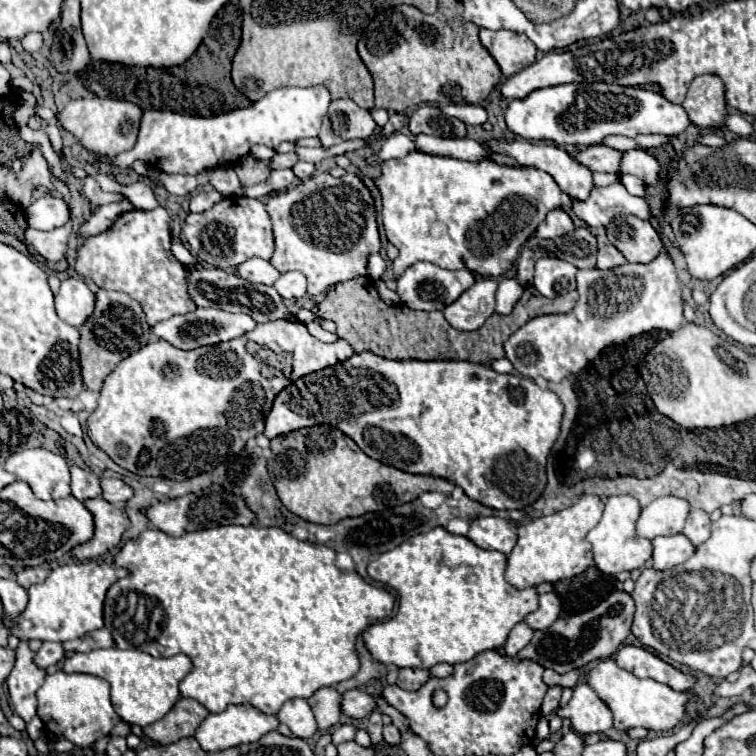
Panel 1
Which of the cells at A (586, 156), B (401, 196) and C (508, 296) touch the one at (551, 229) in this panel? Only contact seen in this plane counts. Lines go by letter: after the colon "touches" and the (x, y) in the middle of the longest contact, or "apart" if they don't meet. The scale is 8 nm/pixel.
A: apart
B: touches (544, 218)
C: apart

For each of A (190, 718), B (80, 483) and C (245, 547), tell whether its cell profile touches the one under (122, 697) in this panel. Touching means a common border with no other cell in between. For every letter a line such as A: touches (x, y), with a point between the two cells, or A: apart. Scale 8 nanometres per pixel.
A: touches (164, 715)
B: apart
C: touches (165, 657)

